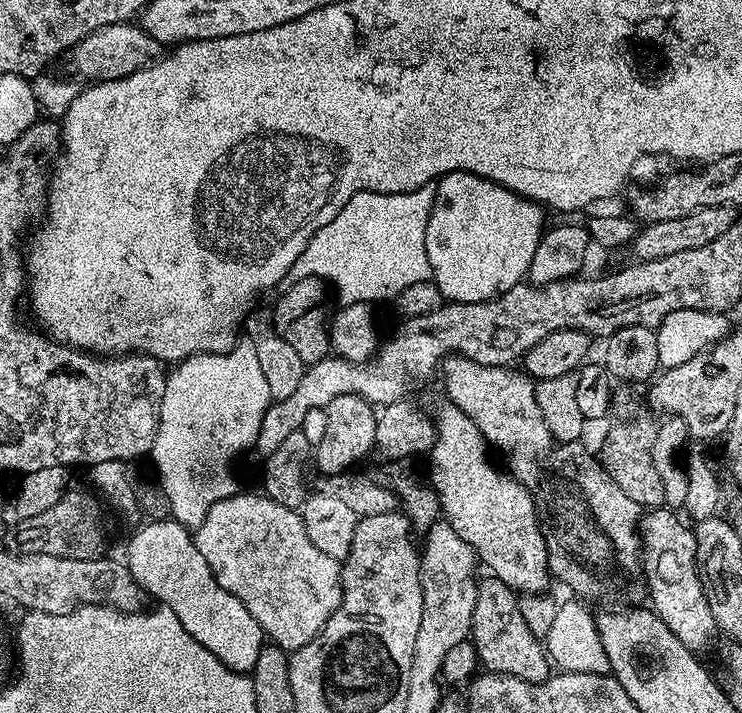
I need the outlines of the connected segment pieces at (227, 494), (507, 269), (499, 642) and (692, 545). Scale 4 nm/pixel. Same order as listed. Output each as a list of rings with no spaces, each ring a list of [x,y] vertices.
[[[246,338],[241,339],[228,352],[199,352],[179,361],[176,368],[167,373],[164,393],[160,403],[160,421],[152,443],[150,460],[156,463],[160,475],[158,485],[169,499],[171,519],[194,530],[203,522],[210,506],[222,498],[230,498],[241,491],[242,485],[232,473],[232,459],[239,452],[251,449],[256,443],[264,415],[273,403],[262,366],[258,366],[254,346]]]
[[[448,172],[434,187],[434,206],[426,222],[426,258],[432,267],[430,279],[443,299],[453,304],[493,300],[521,283],[546,231],[545,209],[469,172]]]
[[[484,574],[476,581],[476,601],[472,614],[472,631],[470,641],[476,649],[477,661],[484,663],[483,667],[489,672],[501,672],[503,676],[522,678],[531,684],[540,684],[550,675],[550,659],[545,651],[541,637],[530,634],[526,621],[522,618],[522,610],[518,610],[518,596],[506,582],[502,582],[494,575]]]
[[[665,506],[654,508],[643,513],[640,521],[640,543],[642,545],[642,580],[648,583],[648,596],[650,607],[657,616],[670,626],[670,634],[697,654],[703,653],[703,648],[712,640],[712,635],[717,635],[718,629],[714,622],[714,614],[710,614],[710,602],[706,602],[706,594],[702,590],[702,582],[698,578],[696,569],[696,534],[691,527],[688,528],[679,520],[673,509]]]

